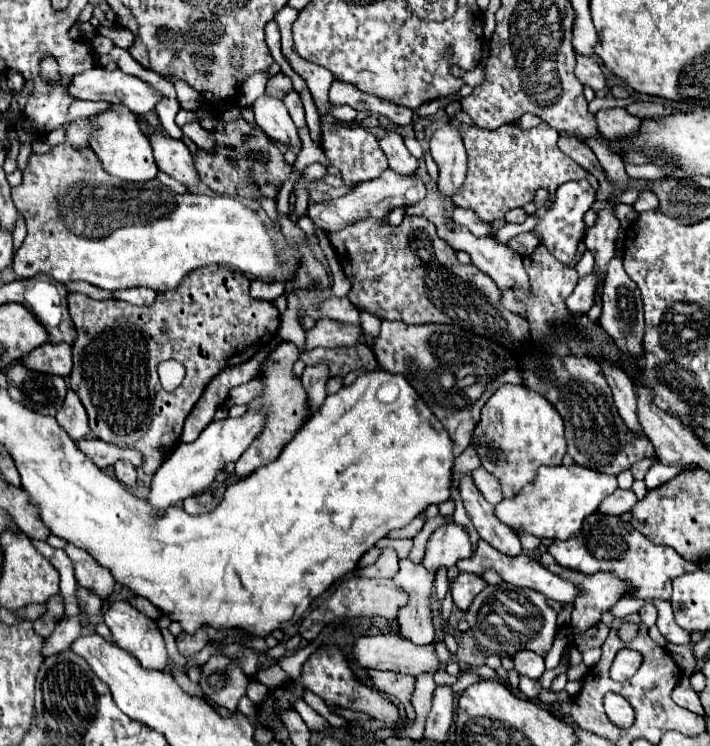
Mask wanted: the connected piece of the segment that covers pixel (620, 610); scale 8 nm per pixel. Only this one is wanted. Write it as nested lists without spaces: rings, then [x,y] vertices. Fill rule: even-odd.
[[[621,598],[610,610],[614,617],[625,618],[625,616],[637,613],[641,605],[649,600],[635,599],[635,598]]]

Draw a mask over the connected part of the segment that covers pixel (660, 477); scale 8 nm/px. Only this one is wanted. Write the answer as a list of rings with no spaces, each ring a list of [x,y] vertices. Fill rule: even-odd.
[[[657,462],[655,466],[649,468],[649,472],[647,472],[647,476],[645,476],[645,484],[647,484],[649,490],[651,490],[651,488],[657,488],[657,486],[669,482],[669,480],[671,480],[673,476],[677,476],[679,472],[681,472],[679,466],[661,466],[661,464]]]

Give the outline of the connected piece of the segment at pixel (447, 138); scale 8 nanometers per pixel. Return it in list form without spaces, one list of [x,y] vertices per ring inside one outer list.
[[[453,124],[443,126],[431,136],[429,146],[439,166],[439,190],[443,196],[453,196],[461,188],[467,172],[467,156],[459,128]]]

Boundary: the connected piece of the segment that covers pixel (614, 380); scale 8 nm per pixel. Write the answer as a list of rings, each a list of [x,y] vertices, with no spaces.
[[[603,364],[603,374],[611,386],[613,400],[615,400],[615,406],[617,406],[623,422],[627,424],[627,428],[633,434],[643,436],[643,428],[637,418],[637,390],[635,390],[633,380],[617,366]]]

